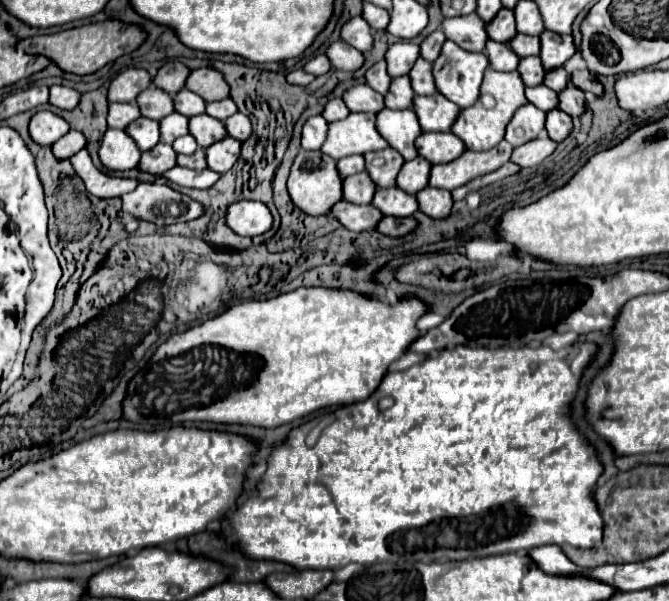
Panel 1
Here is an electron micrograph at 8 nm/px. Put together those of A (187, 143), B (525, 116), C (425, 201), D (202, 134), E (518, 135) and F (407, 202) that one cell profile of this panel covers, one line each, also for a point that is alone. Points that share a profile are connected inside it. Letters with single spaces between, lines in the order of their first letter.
A
B E
C
D
F

